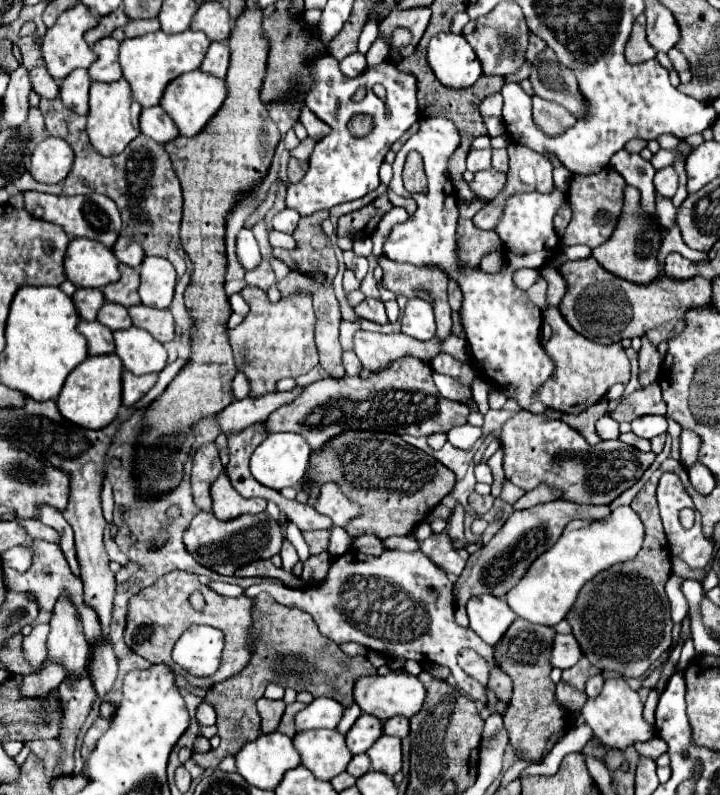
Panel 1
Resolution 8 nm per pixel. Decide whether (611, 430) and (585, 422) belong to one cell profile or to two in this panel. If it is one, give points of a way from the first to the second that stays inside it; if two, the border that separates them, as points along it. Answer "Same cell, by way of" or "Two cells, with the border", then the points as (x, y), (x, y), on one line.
Two cells, with the border (602, 441), (601, 437), (597, 434), (596, 423), (599, 421), (599, 418), (602, 418), (604, 415), (608, 415)

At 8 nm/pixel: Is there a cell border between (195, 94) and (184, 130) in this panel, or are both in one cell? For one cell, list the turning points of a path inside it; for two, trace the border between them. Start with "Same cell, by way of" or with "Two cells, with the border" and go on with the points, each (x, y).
Same cell, by way of (195, 115)

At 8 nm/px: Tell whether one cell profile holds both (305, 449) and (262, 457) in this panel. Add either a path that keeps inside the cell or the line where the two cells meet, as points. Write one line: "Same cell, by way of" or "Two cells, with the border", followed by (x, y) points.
Same cell, by way of (284, 458)

